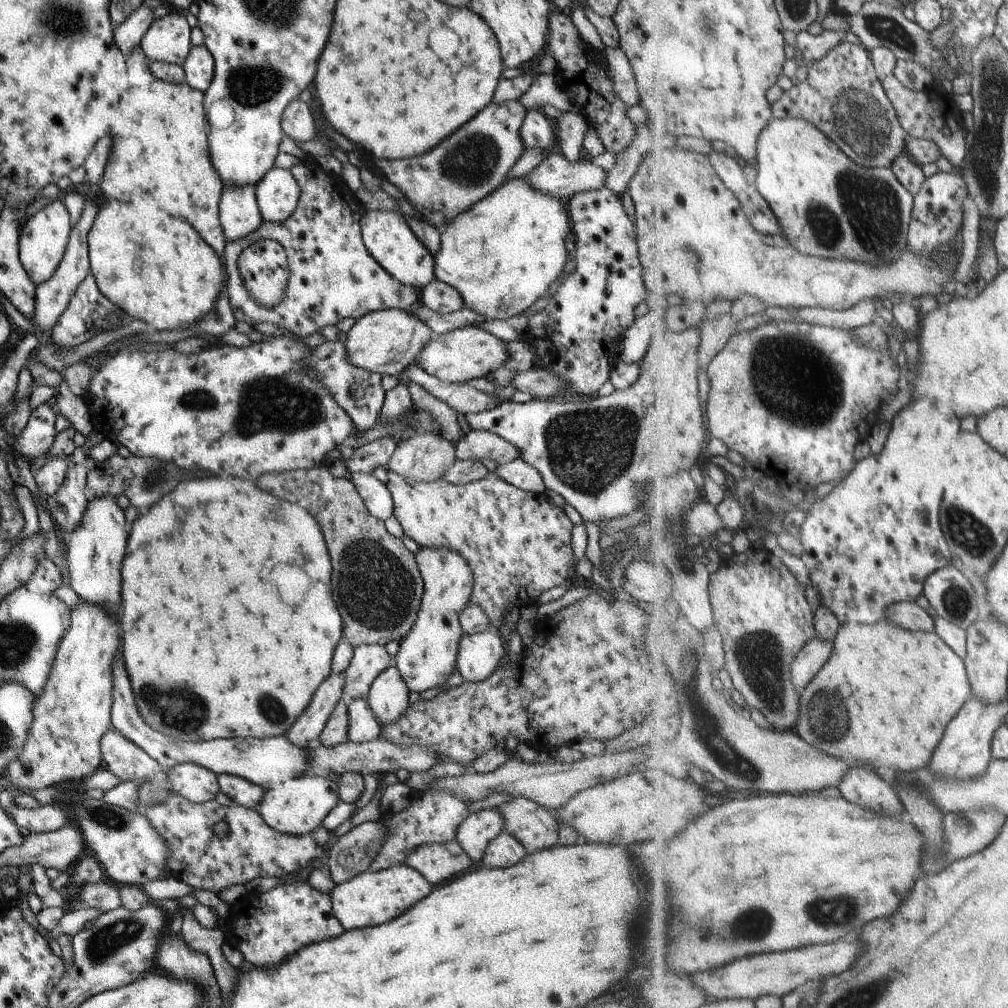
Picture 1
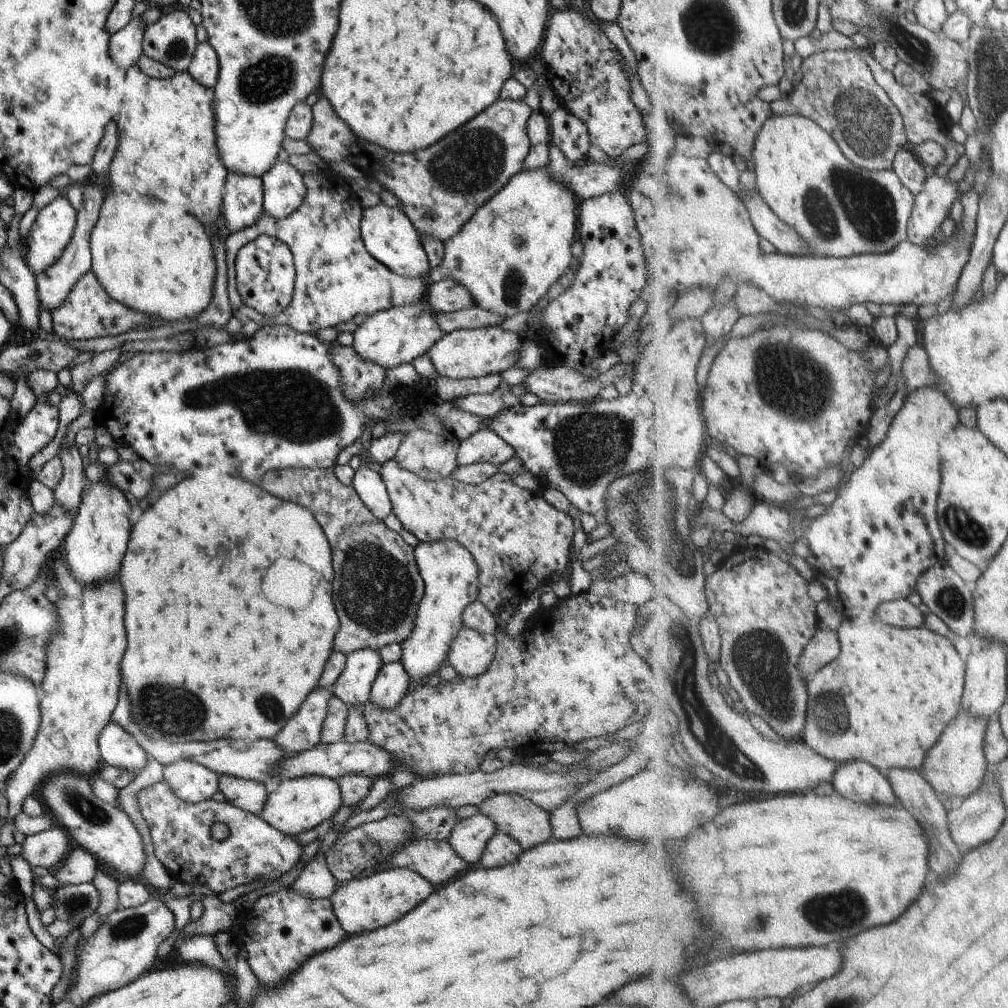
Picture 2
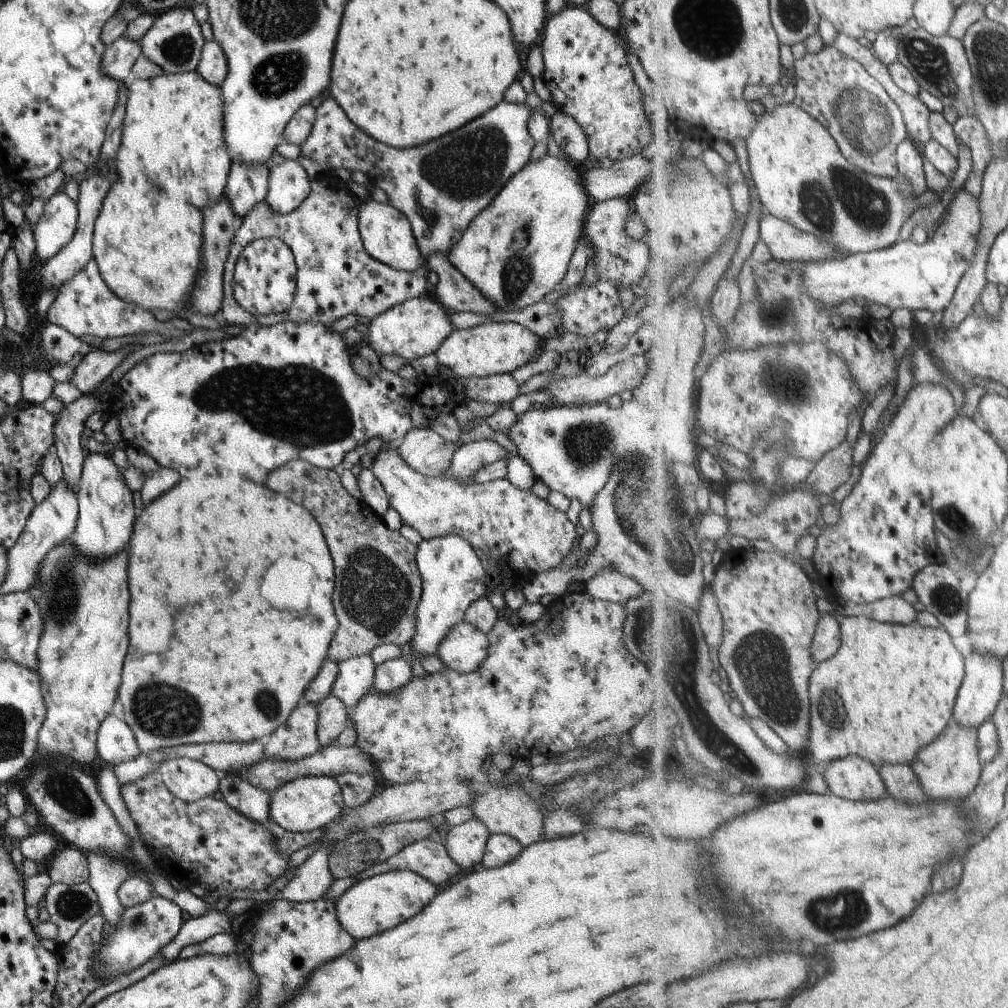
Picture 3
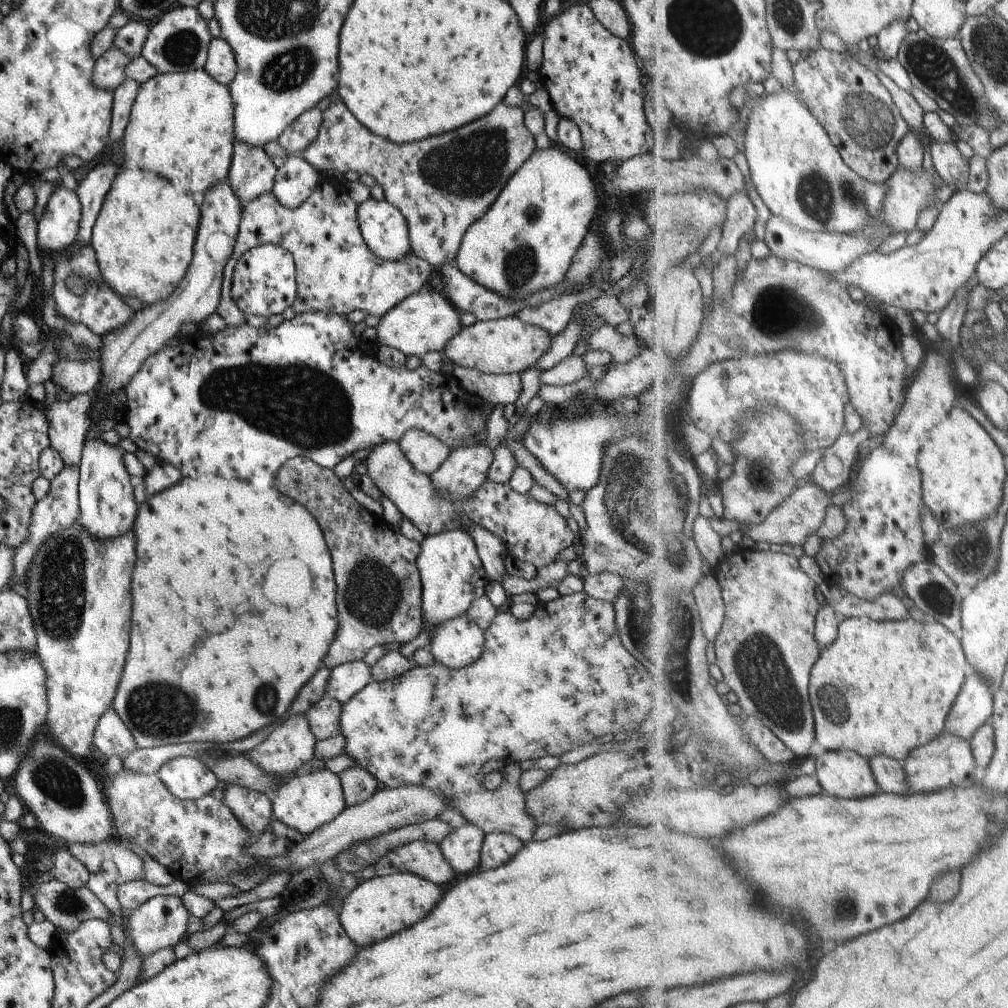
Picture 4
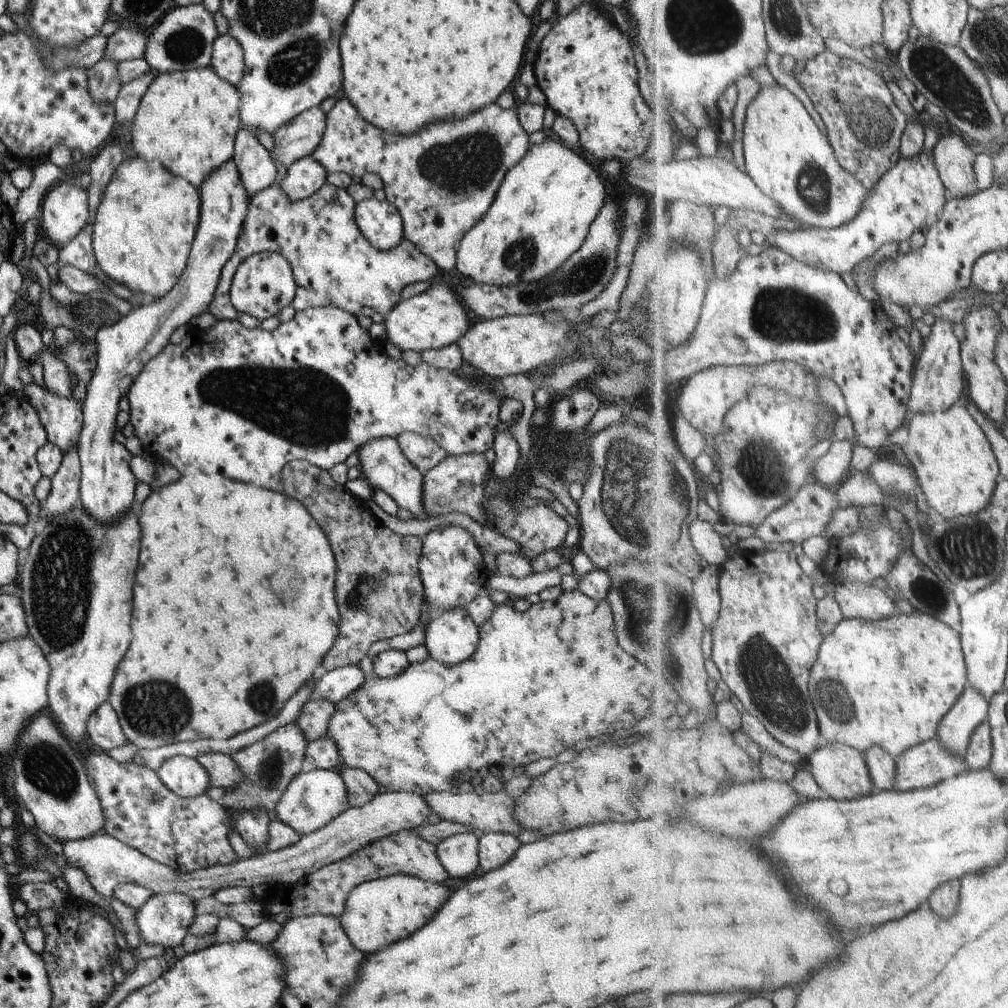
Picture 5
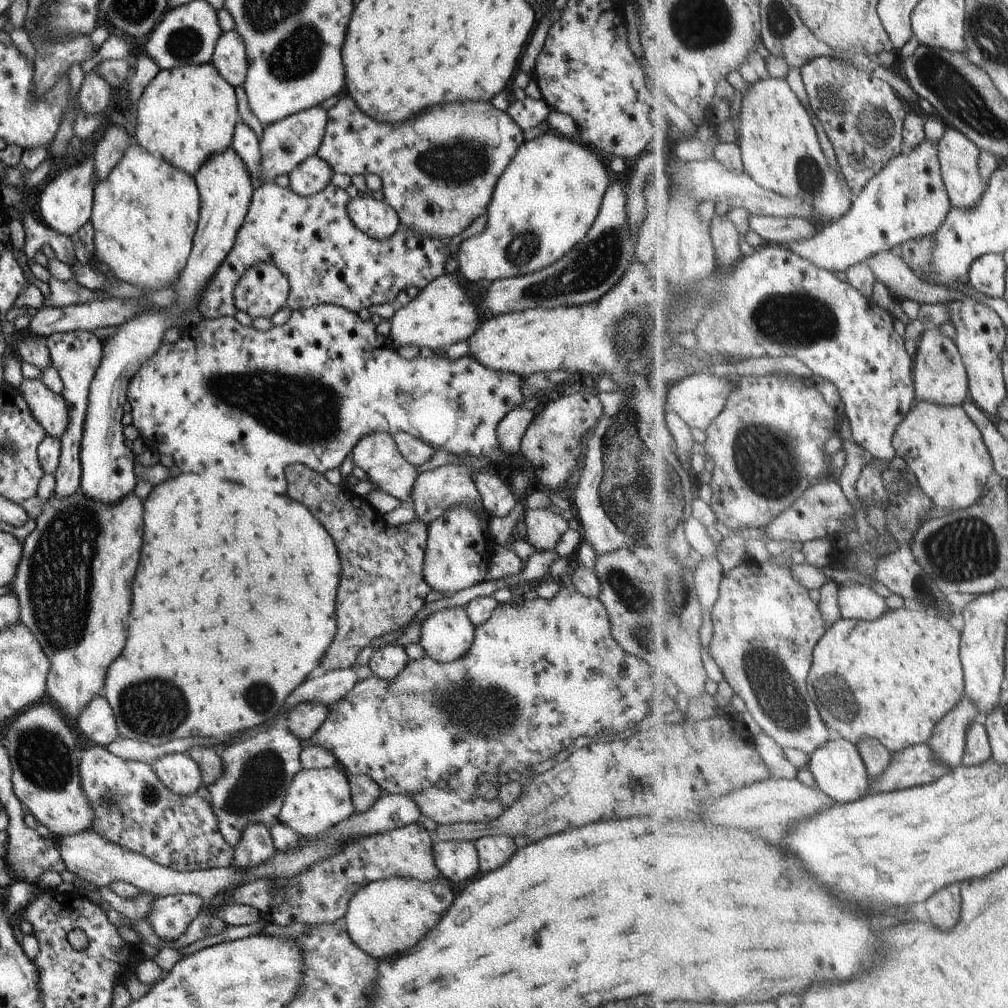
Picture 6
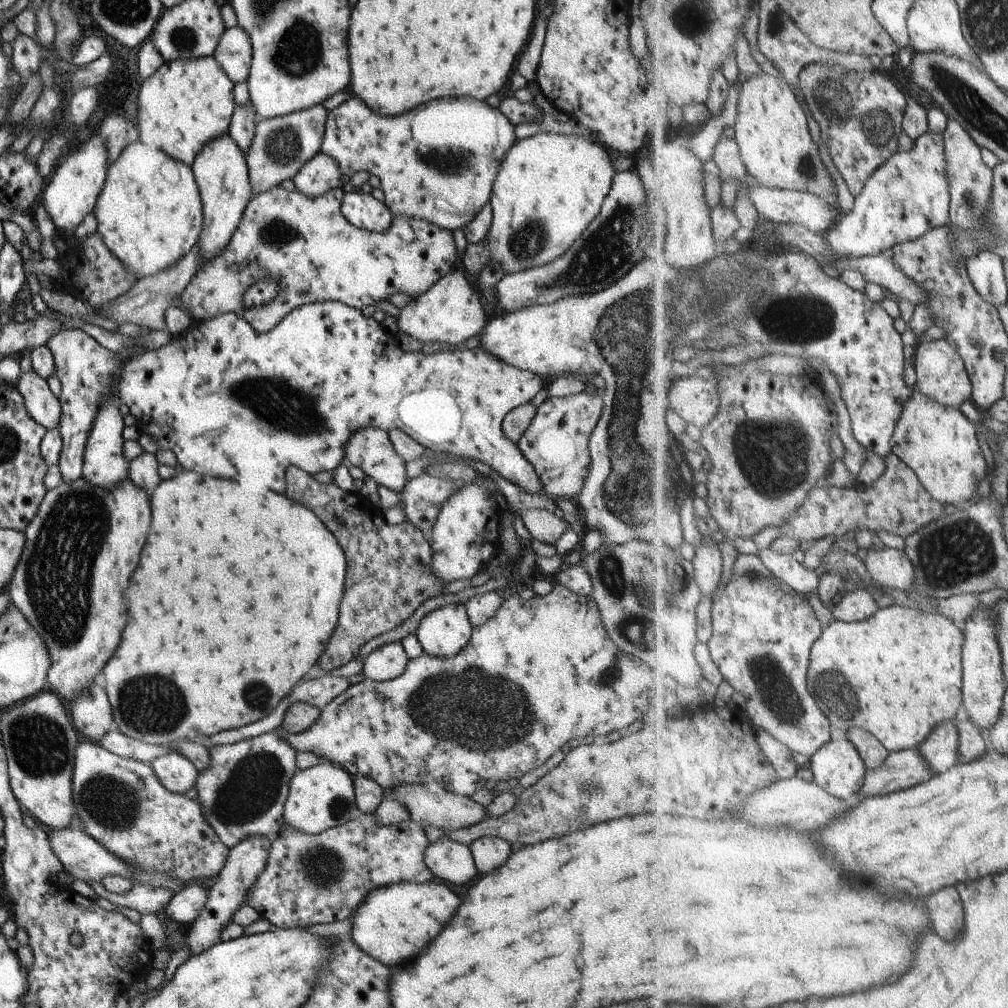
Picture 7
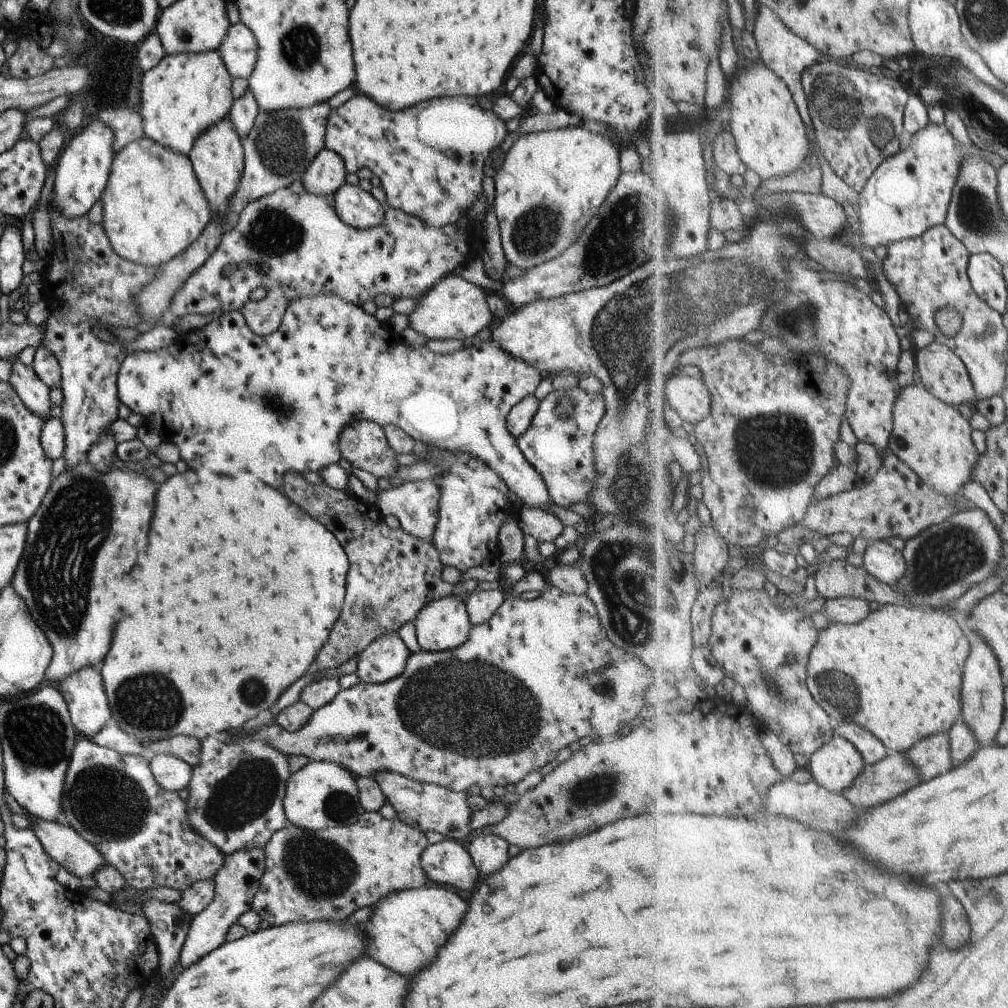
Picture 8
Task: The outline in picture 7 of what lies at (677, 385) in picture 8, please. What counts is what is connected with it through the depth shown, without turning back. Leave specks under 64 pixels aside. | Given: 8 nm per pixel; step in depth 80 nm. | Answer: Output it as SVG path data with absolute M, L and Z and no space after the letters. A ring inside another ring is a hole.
M682 375L673 380L669 392L670 407L674 409L688 424L702 429L716 418L721 410L721 392L716 379L707 380L699 376L684 378Z

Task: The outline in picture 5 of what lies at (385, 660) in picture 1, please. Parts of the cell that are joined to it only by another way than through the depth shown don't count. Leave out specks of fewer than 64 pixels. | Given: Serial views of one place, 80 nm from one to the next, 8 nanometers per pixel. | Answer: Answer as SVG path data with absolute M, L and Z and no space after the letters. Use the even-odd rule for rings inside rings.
M347 665L325 671L322 677L315 679L312 684L314 698L327 699L335 704L342 698L349 696L352 690L357 690L365 680L358 665Z

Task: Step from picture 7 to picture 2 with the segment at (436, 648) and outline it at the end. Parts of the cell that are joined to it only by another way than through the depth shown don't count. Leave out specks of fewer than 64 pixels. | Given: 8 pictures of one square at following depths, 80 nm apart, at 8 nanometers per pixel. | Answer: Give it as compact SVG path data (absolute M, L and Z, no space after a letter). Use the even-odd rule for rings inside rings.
M462 626L448 646L446 663L457 675L474 677L487 668L494 652L493 634L478 633L476 630Z

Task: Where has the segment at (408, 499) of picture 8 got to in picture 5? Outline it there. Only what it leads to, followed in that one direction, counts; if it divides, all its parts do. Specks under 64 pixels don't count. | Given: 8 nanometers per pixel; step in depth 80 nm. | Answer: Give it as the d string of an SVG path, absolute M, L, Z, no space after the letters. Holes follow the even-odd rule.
M483 453L468 455L446 455L433 468L422 474L421 504L427 517L460 512L481 526L489 526L483 508L484 490L482 484L488 474L489 465L485 463Z

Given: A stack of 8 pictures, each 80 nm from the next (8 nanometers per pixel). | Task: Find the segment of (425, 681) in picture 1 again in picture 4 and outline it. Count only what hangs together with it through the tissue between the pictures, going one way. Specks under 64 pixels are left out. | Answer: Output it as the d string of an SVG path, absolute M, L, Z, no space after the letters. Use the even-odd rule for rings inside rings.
M459 528L423 536L416 556L416 567L421 586L421 618L428 626L429 633L445 619L459 617L465 613L471 602L484 594L488 581L471 536Z

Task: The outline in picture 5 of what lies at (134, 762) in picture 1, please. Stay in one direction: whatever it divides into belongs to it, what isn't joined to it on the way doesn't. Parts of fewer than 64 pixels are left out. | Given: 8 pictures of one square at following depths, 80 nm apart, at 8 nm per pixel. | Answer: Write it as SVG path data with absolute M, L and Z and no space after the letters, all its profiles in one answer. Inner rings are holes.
M107 701L99 703L86 718L85 732L96 748L104 753L127 742L118 718Z

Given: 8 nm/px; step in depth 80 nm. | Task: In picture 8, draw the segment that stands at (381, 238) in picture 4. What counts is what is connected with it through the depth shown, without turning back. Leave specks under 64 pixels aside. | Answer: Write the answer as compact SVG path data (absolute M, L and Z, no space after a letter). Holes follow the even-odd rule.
M343 183L331 196L335 214L351 228L371 228L382 221L383 206L357 185Z

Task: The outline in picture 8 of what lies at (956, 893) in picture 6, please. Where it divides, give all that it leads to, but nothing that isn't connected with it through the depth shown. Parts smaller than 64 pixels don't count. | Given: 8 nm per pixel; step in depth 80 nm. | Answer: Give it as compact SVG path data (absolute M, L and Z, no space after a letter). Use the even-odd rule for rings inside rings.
M941 884L943 890L943 942L949 950L957 950L971 942L971 924L965 906L949 892L947 884Z

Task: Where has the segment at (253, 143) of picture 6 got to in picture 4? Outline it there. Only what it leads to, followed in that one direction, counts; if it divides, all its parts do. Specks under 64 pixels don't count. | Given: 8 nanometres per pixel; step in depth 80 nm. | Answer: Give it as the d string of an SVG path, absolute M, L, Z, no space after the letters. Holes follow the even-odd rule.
M235 139L226 178L243 206L272 190L277 167L261 147Z

